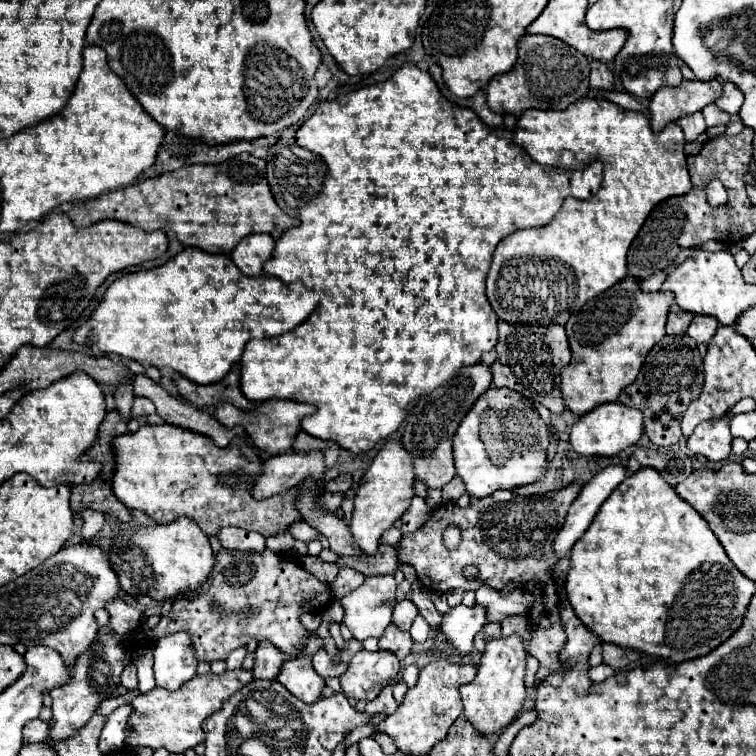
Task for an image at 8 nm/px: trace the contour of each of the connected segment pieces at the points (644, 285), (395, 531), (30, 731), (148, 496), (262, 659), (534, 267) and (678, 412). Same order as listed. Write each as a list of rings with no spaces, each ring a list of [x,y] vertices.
[[[657,270],[651,278],[641,280],[641,290],[643,290],[643,292],[659,292],[663,280],[665,280],[665,274],[663,274],[661,270]]]
[[[397,522],[397,524],[393,524],[389,530],[385,530],[383,536],[381,536],[381,544],[397,546],[399,540],[401,540],[401,530],[399,530],[399,526],[401,526],[401,522]]]
[[[39,718],[29,720],[29,724],[23,726],[23,744],[33,744],[33,742],[43,742],[45,736],[49,734],[49,728],[45,722]]]
[[[145,424],[133,434],[121,434],[113,442],[115,452],[115,472],[111,478],[111,488],[115,496],[131,510],[143,510],[149,514],[157,524],[169,524],[179,516],[187,516],[195,520],[207,536],[215,536],[223,526],[237,526],[245,530],[255,530],[261,536],[273,536],[277,532],[287,530],[293,522],[299,522],[301,516],[295,508],[297,490],[291,488],[283,494],[271,496],[267,500],[253,500],[251,486],[261,472],[261,460],[257,450],[249,446],[247,440],[235,438],[229,448],[217,448],[207,436],[197,436],[195,432],[185,432],[183,428],[161,424],[151,426]]]
[[[261,642],[255,650],[253,676],[273,680],[273,678],[277,678],[277,672],[281,670],[283,662],[285,662],[285,658],[281,656],[281,652],[277,652],[277,648],[273,648],[273,644]]]
[[[581,98],[565,112],[525,110],[517,120],[513,142],[521,146],[537,164],[578,170],[601,160],[605,166],[603,184],[591,198],[567,198],[547,226],[517,230],[503,238],[493,252],[491,268],[487,272],[487,298],[499,320],[533,326],[565,324],[567,318],[587,300],[599,296],[627,276],[625,256],[629,244],[633,242],[633,236],[637,236],[653,206],[665,198],[681,196],[691,190],[691,178],[683,152],[685,138],[677,124],[669,124],[663,132],[653,134],[649,120],[641,112],[623,110],[605,98]]]
[[[665,336],[645,358],[637,380],[627,386],[619,402],[629,408],[637,408],[645,416],[645,434],[655,446],[667,448],[677,444],[681,438],[681,416],[687,406],[703,390],[703,358],[697,350],[697,344],[687,336]]]

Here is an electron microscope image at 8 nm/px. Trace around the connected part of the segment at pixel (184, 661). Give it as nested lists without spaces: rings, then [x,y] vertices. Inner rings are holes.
[[[189,632],[159,638],[153,646],[155,680],[161,688],[179,688],[195,676],[197,658]]]

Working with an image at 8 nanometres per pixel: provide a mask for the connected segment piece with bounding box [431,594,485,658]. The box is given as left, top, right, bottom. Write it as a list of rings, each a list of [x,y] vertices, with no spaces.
[[[433,594],[433,604],[437,612],[443,616],[441,632],[447,638],[449,646],[453,648],[453,656],[467,658],[473,656],[473,638],[485,626],[485,610],[477,606],[455,606],[451,608],[445,600],[445,594]]]

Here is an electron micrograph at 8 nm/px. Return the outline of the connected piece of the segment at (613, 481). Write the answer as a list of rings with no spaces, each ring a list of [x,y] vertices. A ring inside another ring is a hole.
[[[609,466],[609,468],[601,470],[587,486],[583,486],[583,490],[579,492],[579,498],[569,508],[567,520],[553,544],[553,548],[559,556],[569,556],[569,550],[589,528],[589,524],[593,522],[603,500],[619,486],[619,482],[625,476],[627,476],[627,470],[623,466]]]

